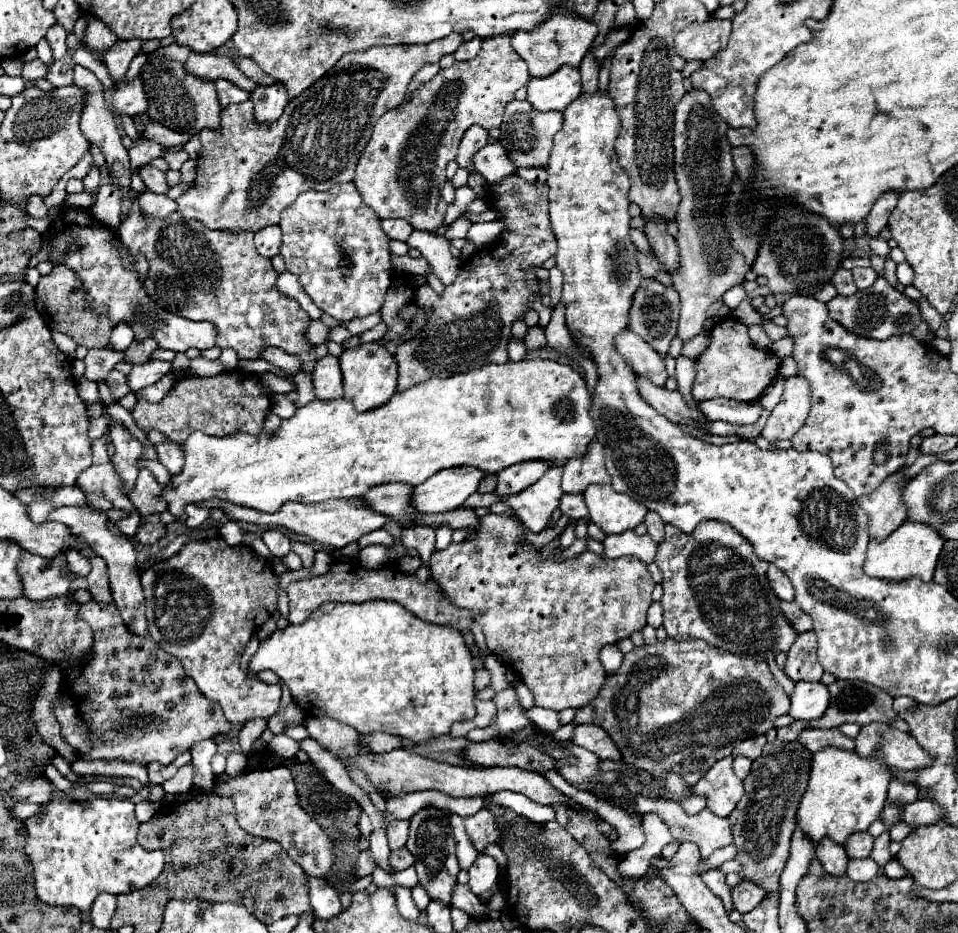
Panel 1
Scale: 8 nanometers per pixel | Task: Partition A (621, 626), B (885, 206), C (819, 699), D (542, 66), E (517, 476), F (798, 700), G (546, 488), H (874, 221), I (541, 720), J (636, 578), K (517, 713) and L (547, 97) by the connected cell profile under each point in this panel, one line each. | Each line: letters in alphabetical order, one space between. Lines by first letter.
A J
B H
C F
D
E
G
I
K
L

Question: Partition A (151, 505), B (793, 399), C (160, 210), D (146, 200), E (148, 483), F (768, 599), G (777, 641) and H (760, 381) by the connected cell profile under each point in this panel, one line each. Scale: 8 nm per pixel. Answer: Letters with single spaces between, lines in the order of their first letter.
A E
B
C D
F G
H

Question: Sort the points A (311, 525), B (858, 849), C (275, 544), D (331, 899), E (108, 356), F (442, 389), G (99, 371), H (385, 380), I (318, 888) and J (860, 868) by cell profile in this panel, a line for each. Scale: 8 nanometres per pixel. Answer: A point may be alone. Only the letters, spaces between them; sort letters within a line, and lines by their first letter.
A
B
C
D I
E G
F
H
J

